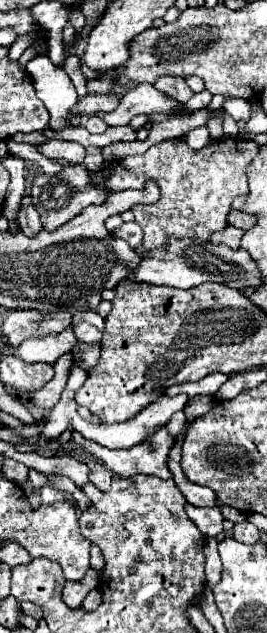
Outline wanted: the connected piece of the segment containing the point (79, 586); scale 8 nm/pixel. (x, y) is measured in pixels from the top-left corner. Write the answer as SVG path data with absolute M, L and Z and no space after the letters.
M88 569L80 581L66 581L64 591L62 591L62 599L70 607L80 607L82 601L86 599L86 595L92 589L96 589L96 585L98 585L98 571Z

